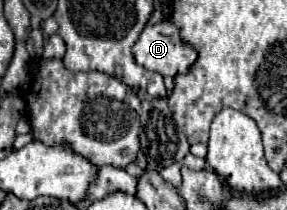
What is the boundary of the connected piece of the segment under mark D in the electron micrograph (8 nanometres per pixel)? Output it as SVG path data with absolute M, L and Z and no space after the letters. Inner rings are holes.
M172 22L146 24L138 42L132 46L136 64L162 76L188 72L196 62L196 50L182 42L178 28Z

